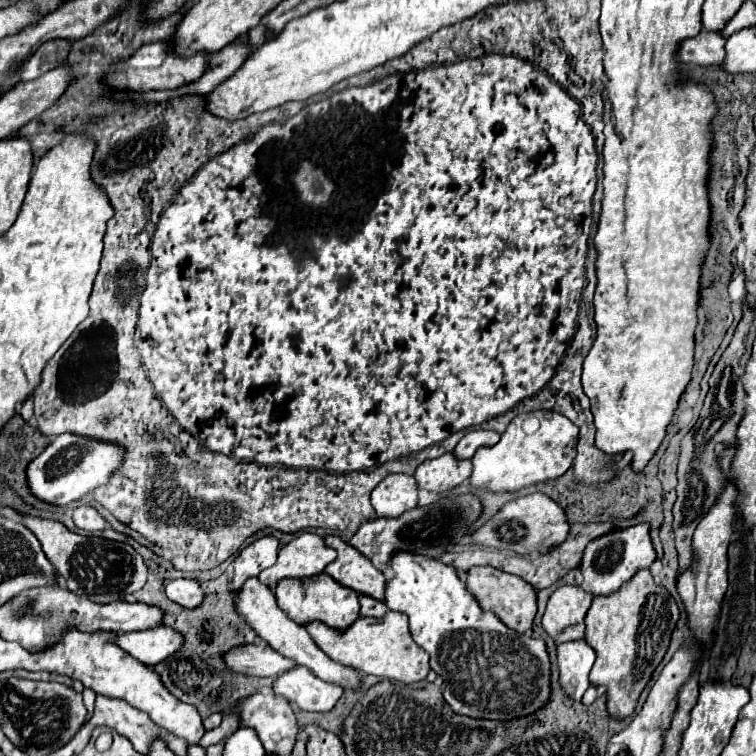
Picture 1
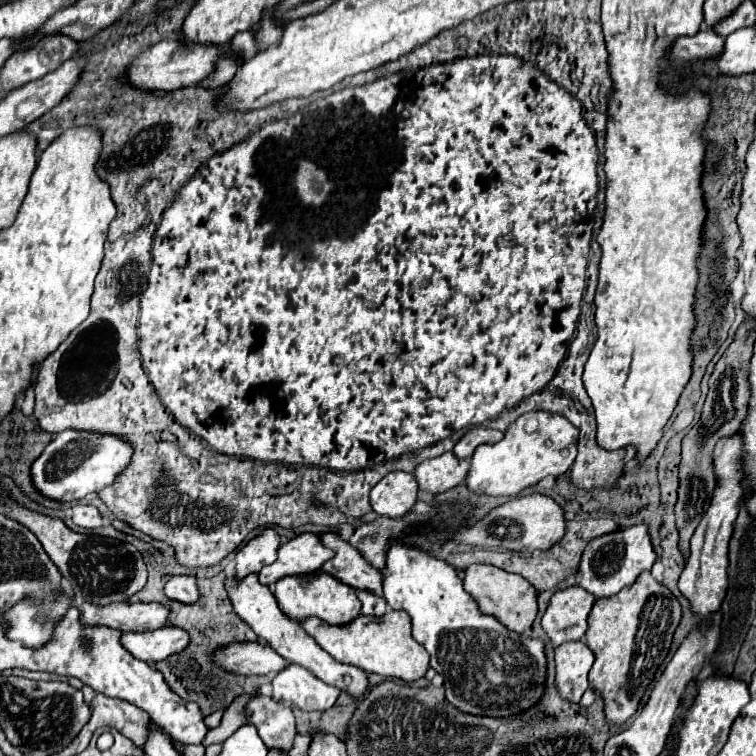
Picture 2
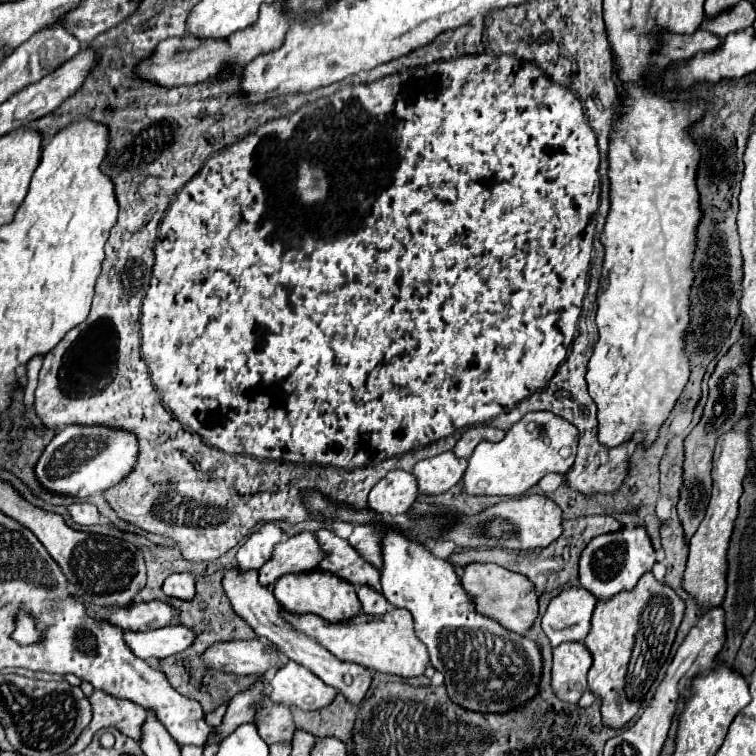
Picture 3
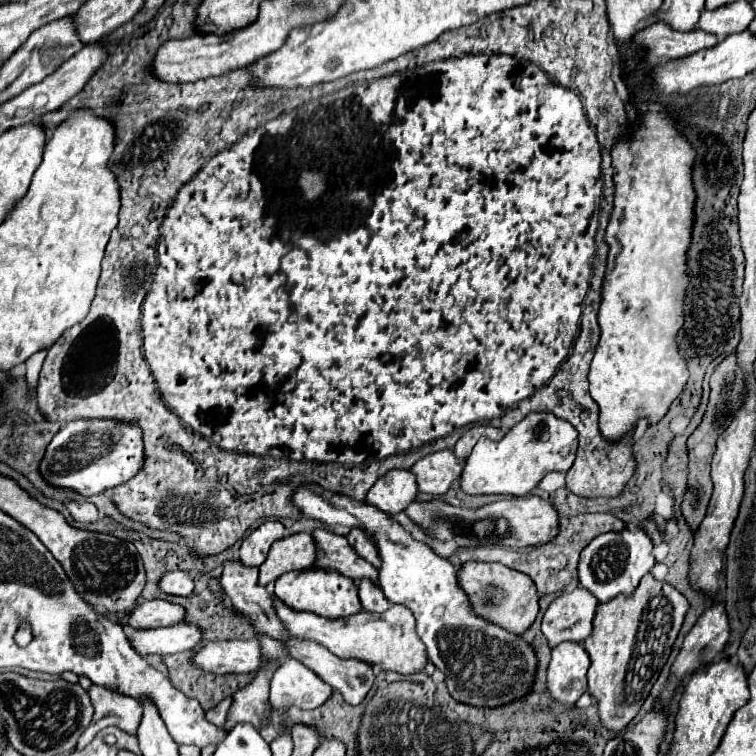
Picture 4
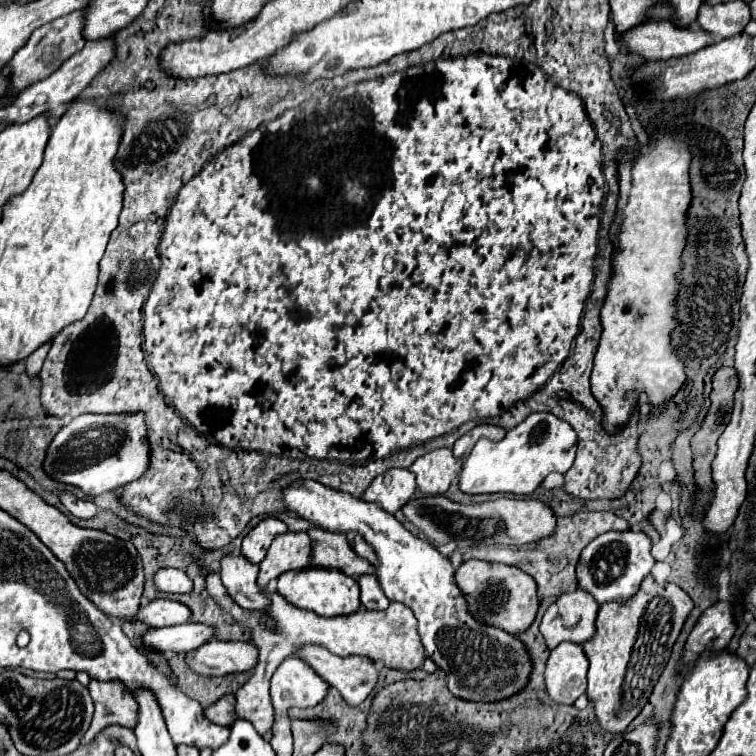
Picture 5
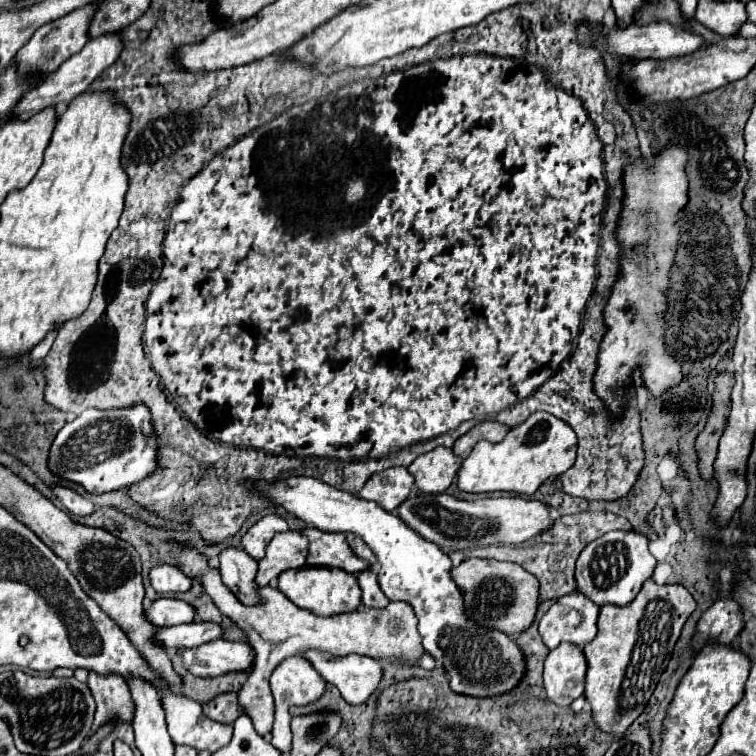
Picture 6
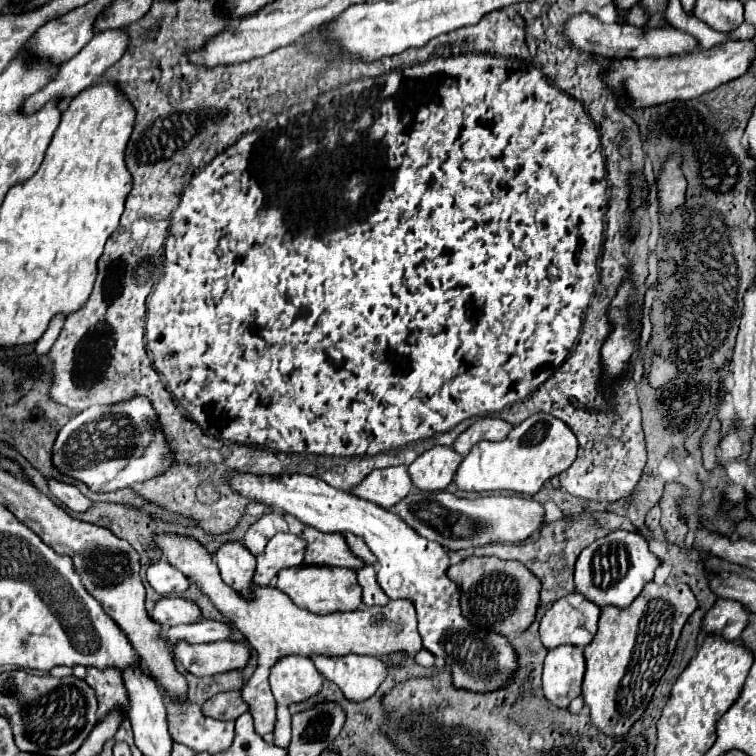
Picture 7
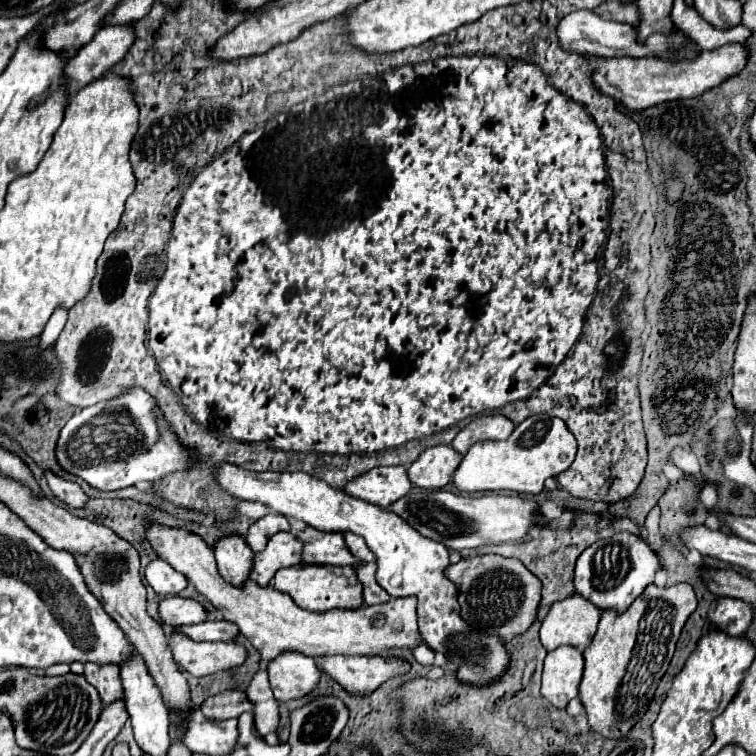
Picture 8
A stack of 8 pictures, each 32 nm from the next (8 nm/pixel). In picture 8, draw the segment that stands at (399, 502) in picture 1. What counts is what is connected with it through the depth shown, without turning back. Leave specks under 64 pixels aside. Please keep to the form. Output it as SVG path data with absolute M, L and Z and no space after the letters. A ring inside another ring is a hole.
M388 466L384 470L386 472L380 470L364 472L356 476L356 480L348 482L342 490L348 492L350 496L368 500L370 504L376 504L380 508L388 508L392 502L402 498L412 488L412 484L406 476L404 466Z

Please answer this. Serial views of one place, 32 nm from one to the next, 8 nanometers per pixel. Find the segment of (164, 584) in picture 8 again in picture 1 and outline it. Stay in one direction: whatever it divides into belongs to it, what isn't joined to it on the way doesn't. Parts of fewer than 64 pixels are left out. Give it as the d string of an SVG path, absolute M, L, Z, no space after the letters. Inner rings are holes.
M176 578L166 584L166 596L184 608L194 608L202 602L204 592L192 578Z

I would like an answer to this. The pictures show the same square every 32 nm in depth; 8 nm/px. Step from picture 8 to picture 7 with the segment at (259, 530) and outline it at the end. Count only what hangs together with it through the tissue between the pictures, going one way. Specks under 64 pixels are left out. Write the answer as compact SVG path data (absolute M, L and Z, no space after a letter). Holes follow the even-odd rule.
M264 514L258 522L254 522L248 528L242 542L252 554L262 554L268 540L278 532L288 532L288 524L286 524L284 516L282 514Z

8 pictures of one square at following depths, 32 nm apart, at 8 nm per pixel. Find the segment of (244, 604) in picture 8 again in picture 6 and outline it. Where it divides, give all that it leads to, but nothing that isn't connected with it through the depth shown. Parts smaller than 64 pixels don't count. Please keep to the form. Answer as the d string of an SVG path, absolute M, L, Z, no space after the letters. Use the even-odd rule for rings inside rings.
M168 540L166 544L170 548L170 556L178 562L178 568L186 576L196 578L202 584L204 592L208 592L218 610L224 612L224 616L228 616L242 632L246 632L248 642L256 652L254 670L246 680L246 684L242 686L242 690L238 692L238 700L240 706L244 708L244 714L252 718L254 728L260 736L272 732L274 700L270 694L268 678L276 668L276 664L280 664L284 658L304 654L308 650L320 650L320 652L330 652L334 656L362 654L370 658L386 658L386 660L396 658L402 662L416 664L420 654L424 652L420 634L416 630L416 614L412 612L410 604L390 602L386 608L362 608L348 614L334 614L324 618L298 608L280 590L266 586L258 588L260 604L246 606L240 604L240 600L236 600L236 596L228 586L224 586L220 572L214 566L210 566L208 558L198 548L194 548L188 542L174 542L174 540Z

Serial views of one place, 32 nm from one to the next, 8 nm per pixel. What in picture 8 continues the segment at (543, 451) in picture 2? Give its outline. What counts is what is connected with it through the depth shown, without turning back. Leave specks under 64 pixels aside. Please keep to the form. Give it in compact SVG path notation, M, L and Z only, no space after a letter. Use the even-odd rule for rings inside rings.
M536 414L514 428L508 440L476 442L452 474L460 492L498 492L510 490L520 494L540 494L544 480L564 472L576 456L576 438L560 418Z

